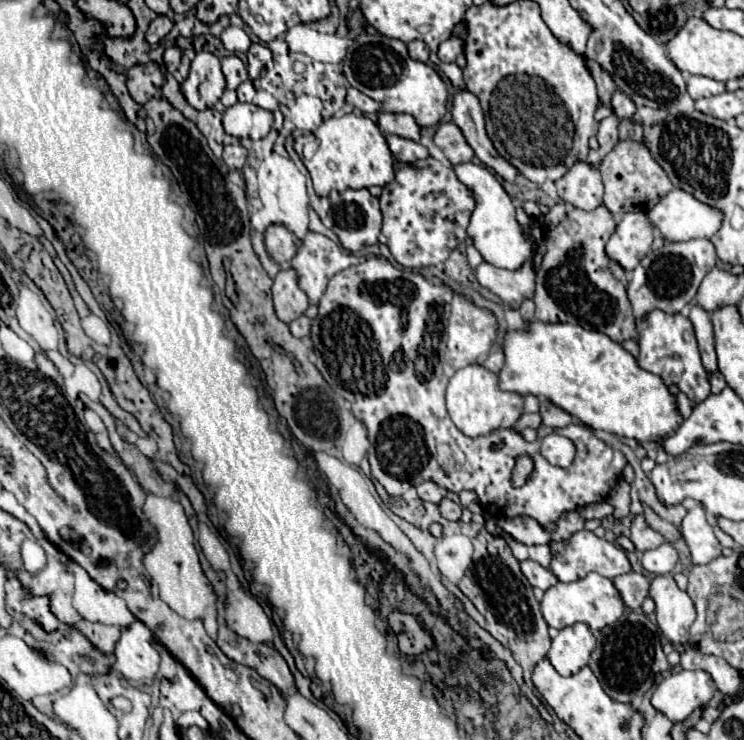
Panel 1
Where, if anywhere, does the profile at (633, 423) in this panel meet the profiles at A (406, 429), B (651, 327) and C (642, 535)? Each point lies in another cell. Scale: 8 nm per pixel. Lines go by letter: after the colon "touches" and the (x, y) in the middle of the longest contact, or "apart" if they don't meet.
A: touches (587, 428)
B: touches (651, 372)
C: apart

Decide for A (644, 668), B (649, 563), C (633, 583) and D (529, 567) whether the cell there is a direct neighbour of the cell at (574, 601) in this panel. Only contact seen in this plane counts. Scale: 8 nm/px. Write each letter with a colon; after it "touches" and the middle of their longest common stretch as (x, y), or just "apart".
A: touches (611, 623)
B: apart
C: touches (619, 594)
D: touches (551, 587)

